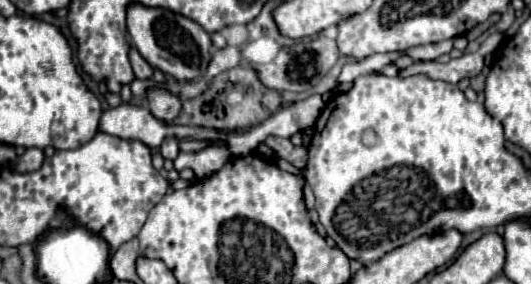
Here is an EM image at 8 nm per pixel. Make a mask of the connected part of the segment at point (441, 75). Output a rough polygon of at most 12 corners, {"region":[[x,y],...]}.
{"region":[[493,33],[475,53],[449,63],[413,63],[399,77],[427,75],[459,83],[477,77],[503,35]]}

